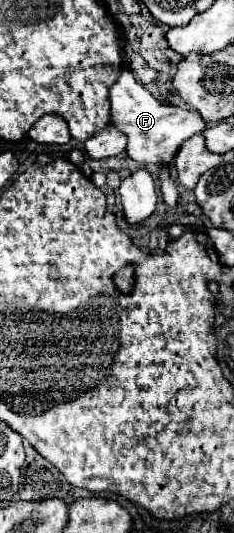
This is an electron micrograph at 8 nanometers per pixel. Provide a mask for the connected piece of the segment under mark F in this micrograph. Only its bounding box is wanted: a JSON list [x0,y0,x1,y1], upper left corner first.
[110,66,208,162]

